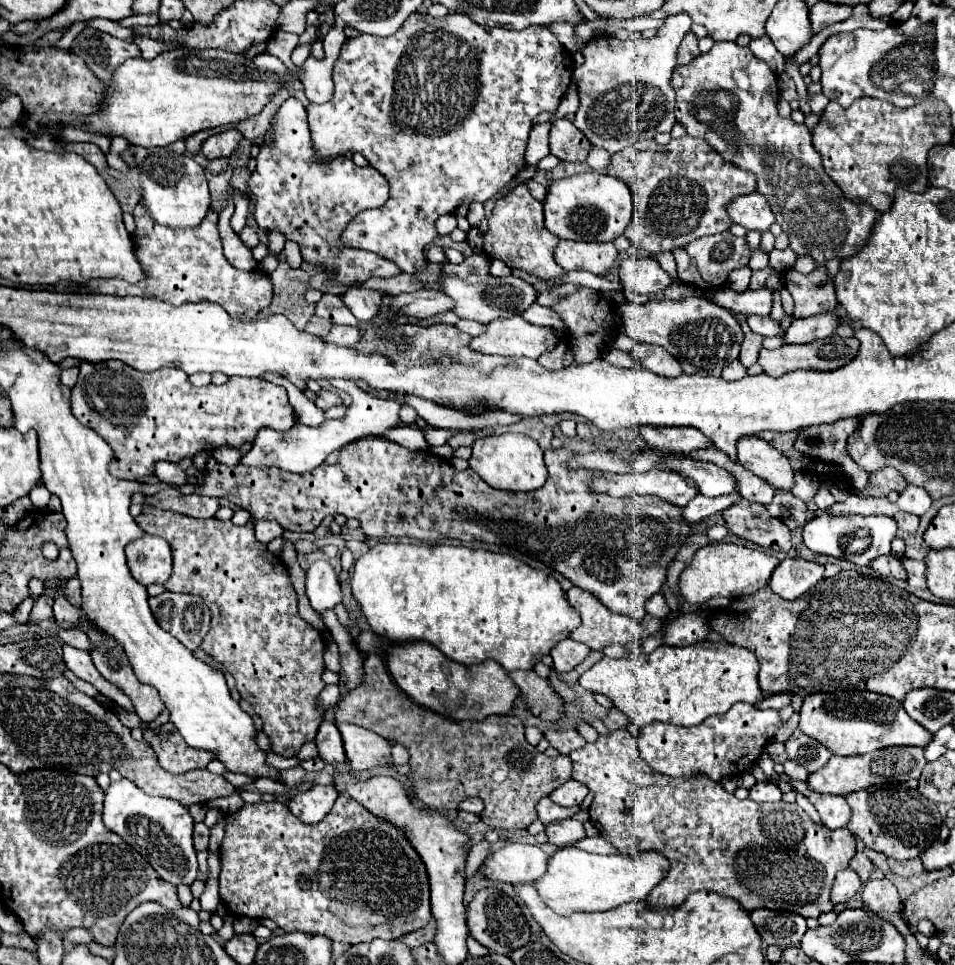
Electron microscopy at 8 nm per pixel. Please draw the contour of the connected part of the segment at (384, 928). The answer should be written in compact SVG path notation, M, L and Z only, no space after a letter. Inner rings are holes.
M340 794L334 802L328 816L318 824L304 824L298 818L292 816L292 812L282 802L260 802L260 804L244 804L240 810L226 816L226 834L220 846L220 898L236 916L248 916L248 918L270 918L274 920L284 932L306 932L306 934L324 934L332 942L346 942L346 944L360 944L370 942L374 938L384 940L396 940L404 934L410 934L414 930L424 928L430 922L430 882L424 862L420 860L418 852L410 846L404 830L398 826L392 826L392 822L386 822L382 818L376 818L366 808L356 804L354 798L348 798L348 794ZM318 874L326 874L326 890L320 888Z

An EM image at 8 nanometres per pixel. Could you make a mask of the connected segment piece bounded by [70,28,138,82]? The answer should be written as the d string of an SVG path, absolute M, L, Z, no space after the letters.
M94 28L82 30L74 38L70 52L78 54L102 82L108 82L114 68L124 60L138 58L138 46L132 40L120 40Z

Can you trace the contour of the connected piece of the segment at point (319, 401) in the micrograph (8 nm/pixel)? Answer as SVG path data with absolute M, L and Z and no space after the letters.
M320 390L316 394L316 406L326 410L330 406L342 406L342 398L336 392L328 392L328 390Z

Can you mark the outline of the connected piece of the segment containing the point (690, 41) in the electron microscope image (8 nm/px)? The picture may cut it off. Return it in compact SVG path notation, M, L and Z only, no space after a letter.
M688 32L684 36L684 40L682 40L682 44L680 44L680 50L678 50L678 64L688 64L698 54L700 54L700 50L698 50L698 38L692 32Z

